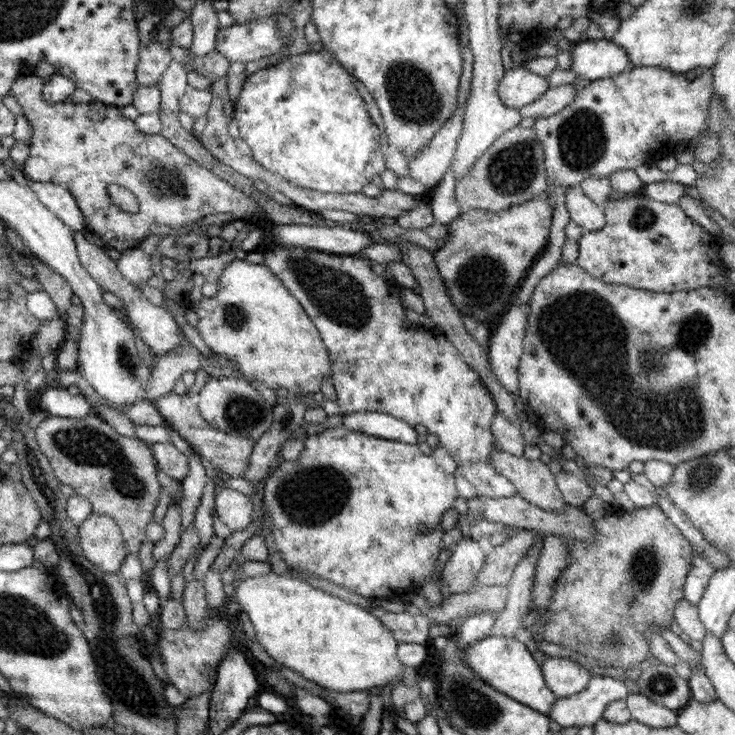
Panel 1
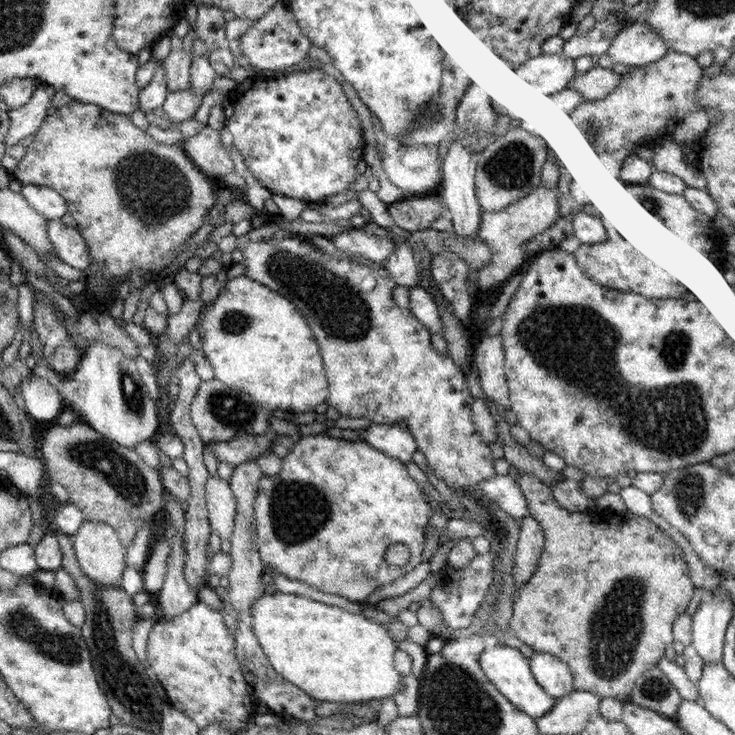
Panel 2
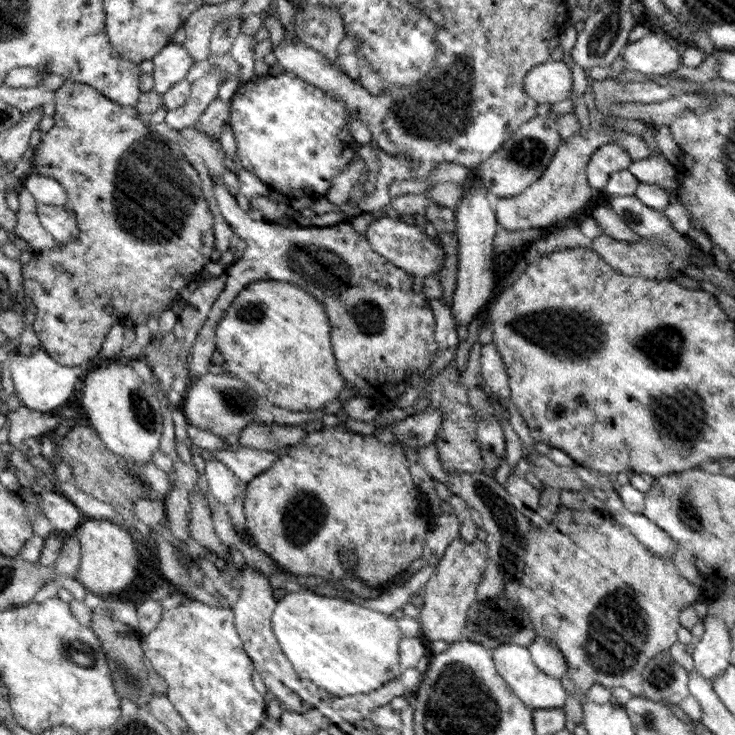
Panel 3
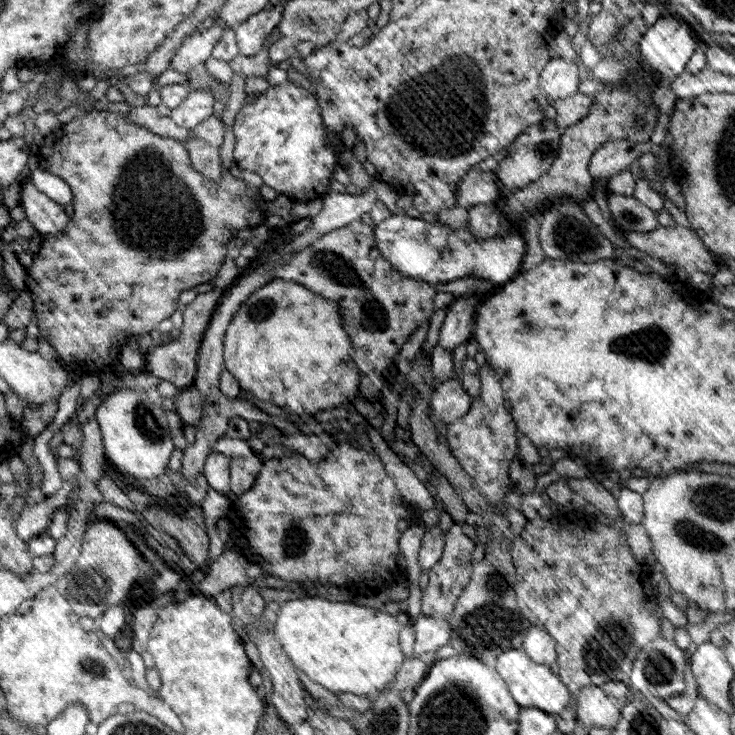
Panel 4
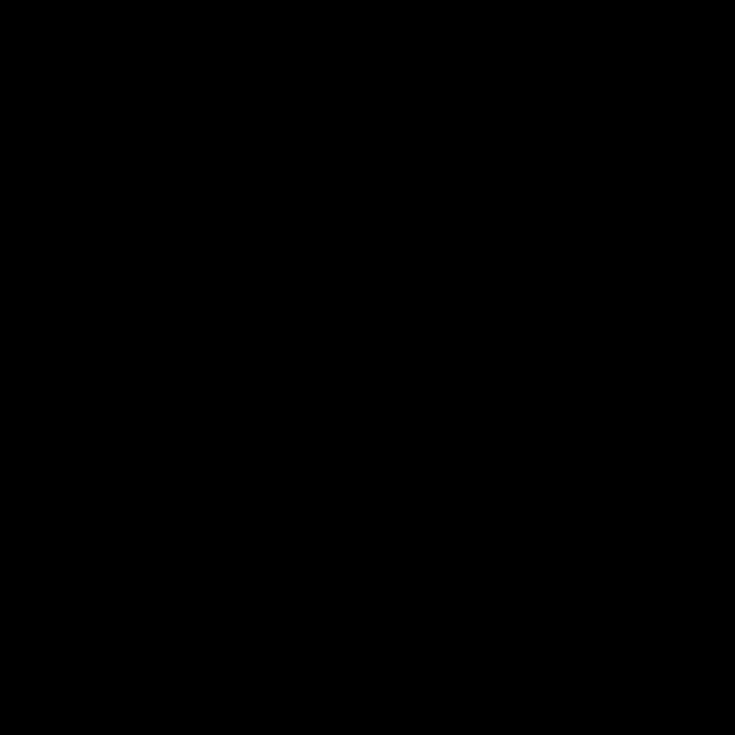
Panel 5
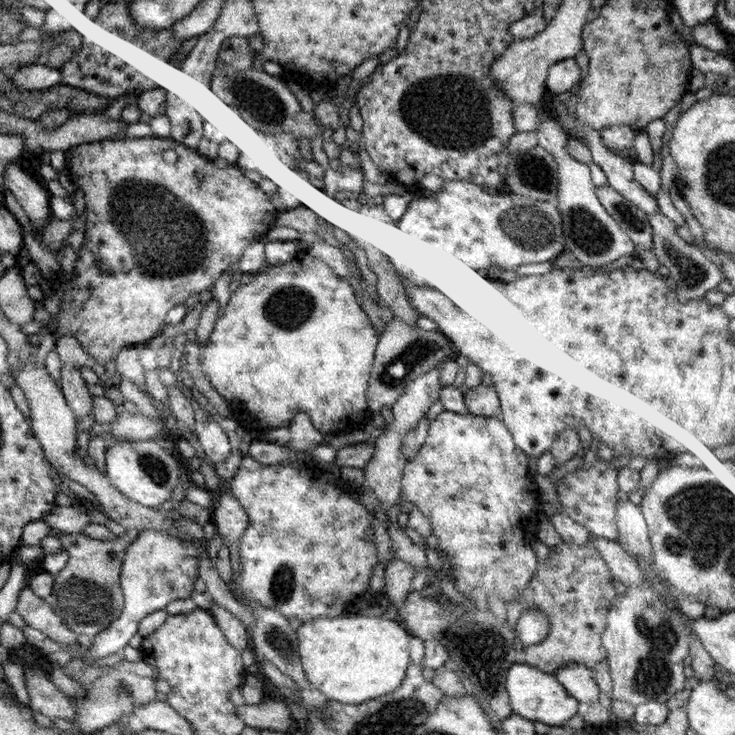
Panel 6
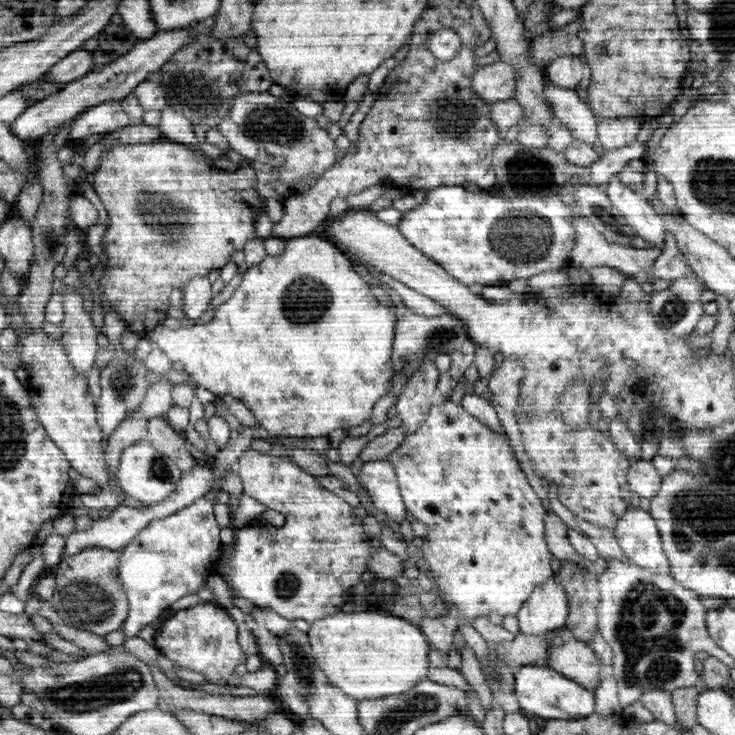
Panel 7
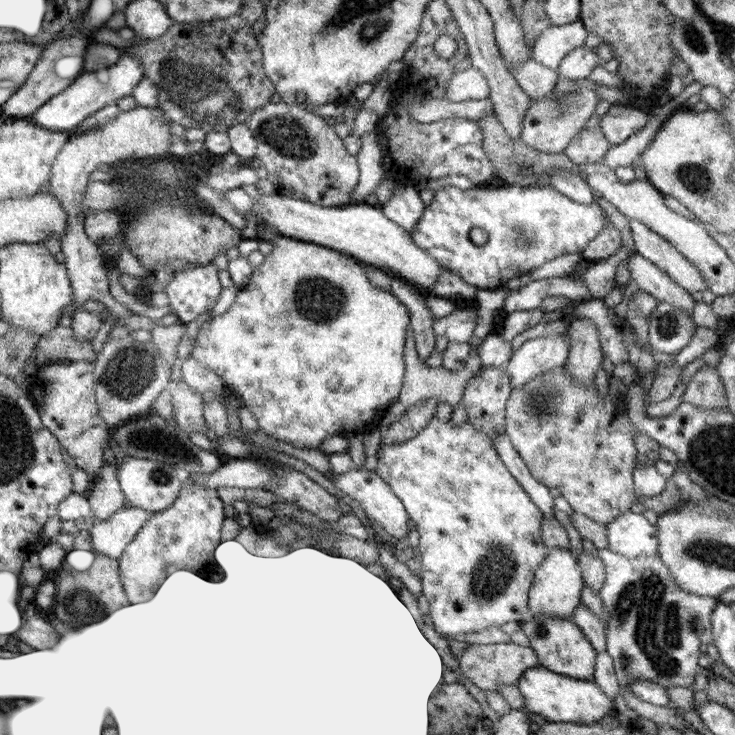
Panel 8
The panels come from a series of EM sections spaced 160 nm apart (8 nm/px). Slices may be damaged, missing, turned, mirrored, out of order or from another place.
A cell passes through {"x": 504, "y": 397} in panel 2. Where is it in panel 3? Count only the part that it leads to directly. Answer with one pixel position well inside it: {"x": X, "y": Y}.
{"x": 494, "y": 373}

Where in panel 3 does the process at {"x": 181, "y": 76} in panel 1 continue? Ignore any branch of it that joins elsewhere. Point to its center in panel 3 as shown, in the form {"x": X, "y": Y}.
{"x": 199, "y": 26}

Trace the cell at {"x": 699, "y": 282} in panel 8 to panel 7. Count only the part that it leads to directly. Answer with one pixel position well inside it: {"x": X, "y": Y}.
{"x": 649, "y": 225}

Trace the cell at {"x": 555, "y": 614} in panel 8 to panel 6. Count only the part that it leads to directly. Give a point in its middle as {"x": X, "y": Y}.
{"x": 532, "y": 627}

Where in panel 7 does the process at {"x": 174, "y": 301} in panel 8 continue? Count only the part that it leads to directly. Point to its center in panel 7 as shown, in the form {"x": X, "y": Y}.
{"x": 198, "y": 294}

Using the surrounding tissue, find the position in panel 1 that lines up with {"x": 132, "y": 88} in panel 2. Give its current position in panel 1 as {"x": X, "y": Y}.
{"x": 138, "y": 82}

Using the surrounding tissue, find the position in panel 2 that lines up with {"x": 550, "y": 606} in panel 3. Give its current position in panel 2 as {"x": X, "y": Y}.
{"x": 544, "y": 612}

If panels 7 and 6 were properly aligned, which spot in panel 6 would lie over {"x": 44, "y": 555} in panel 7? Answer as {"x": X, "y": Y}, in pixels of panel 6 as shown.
{"x": 39, "y": 562}

